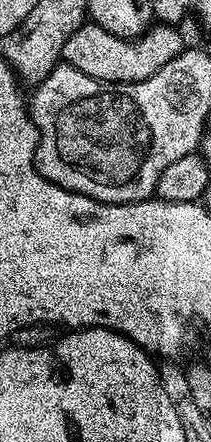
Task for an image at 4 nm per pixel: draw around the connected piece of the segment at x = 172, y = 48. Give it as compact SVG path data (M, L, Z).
M88 21L72 34L70 41L66 41L62 59L78 69L78 73L86 73L86 77L100 83L140 83L185 50L186 43L176 30L172 25L153 25L137 39L122 39Z

